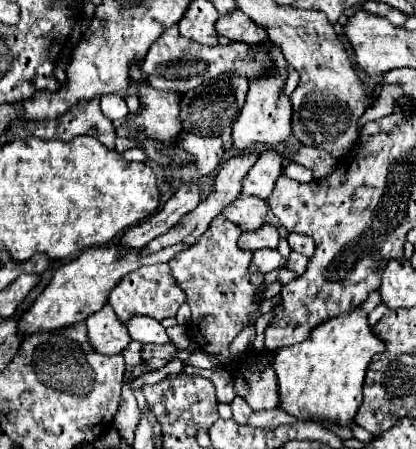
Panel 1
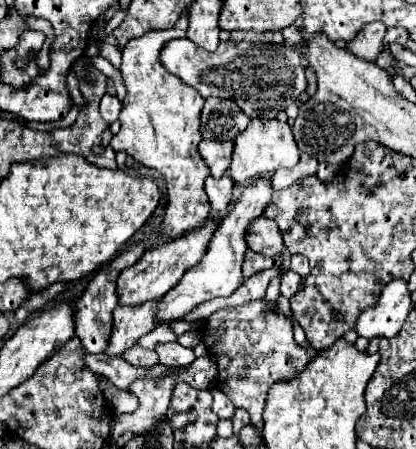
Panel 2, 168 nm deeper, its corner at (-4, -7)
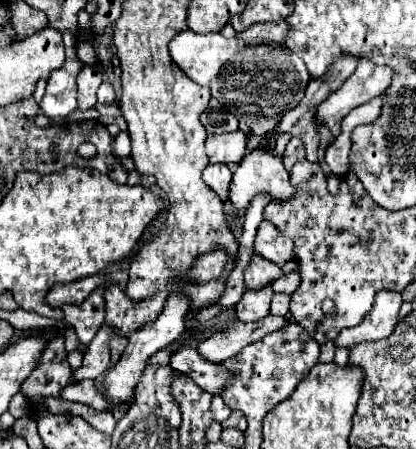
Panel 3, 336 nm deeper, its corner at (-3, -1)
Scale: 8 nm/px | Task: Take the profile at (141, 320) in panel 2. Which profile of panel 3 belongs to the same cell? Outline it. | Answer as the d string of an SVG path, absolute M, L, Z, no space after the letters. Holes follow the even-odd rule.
M107 324L95 334L93 342L87 346L87 352L83 356L83 366L73 372L75 380L97 380L101 378L111 364L111 352L109 352L109 342L115 336L115 330L111 330Z

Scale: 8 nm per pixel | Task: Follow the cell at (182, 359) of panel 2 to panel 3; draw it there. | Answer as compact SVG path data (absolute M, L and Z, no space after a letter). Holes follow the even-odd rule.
M183 346L181 350L171 354L171 362L169 366L173 370L179 370L183 374L187 374L189 378L193 378L203 390L211 392L211 394L221 394L223 386L229 382L229 372L215 364L205 360L203 356L199 356L199 352L191 346Z

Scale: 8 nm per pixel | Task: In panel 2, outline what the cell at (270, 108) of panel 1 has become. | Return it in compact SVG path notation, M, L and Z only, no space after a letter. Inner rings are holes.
M252 120L248 128L234 140L234 154L230 164L230 178L236 184L246 184L254 176L272 176L278 168L292 168L298 164L300 152L294 142L292 130L286 122L270 120L264 124L262 120Z

